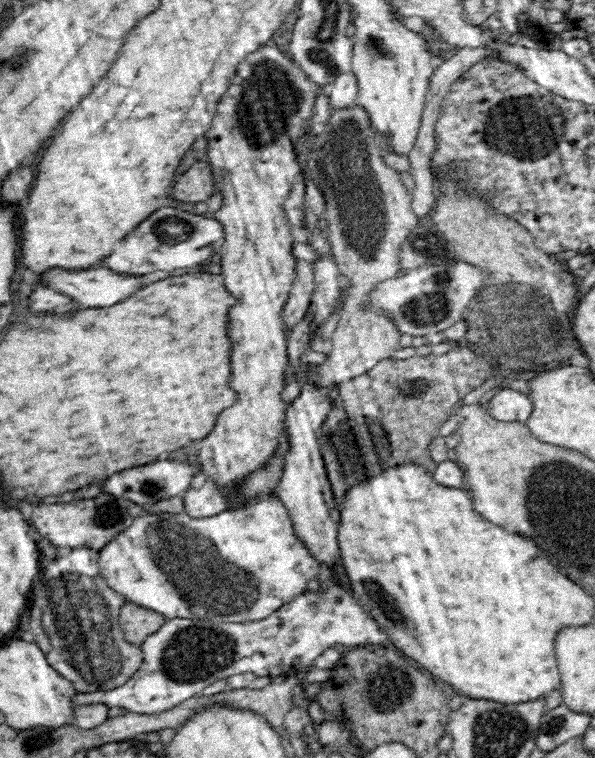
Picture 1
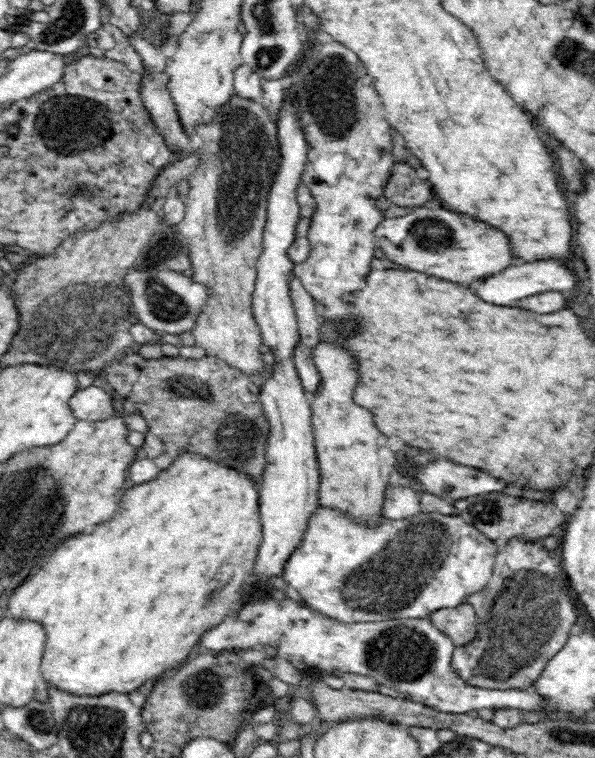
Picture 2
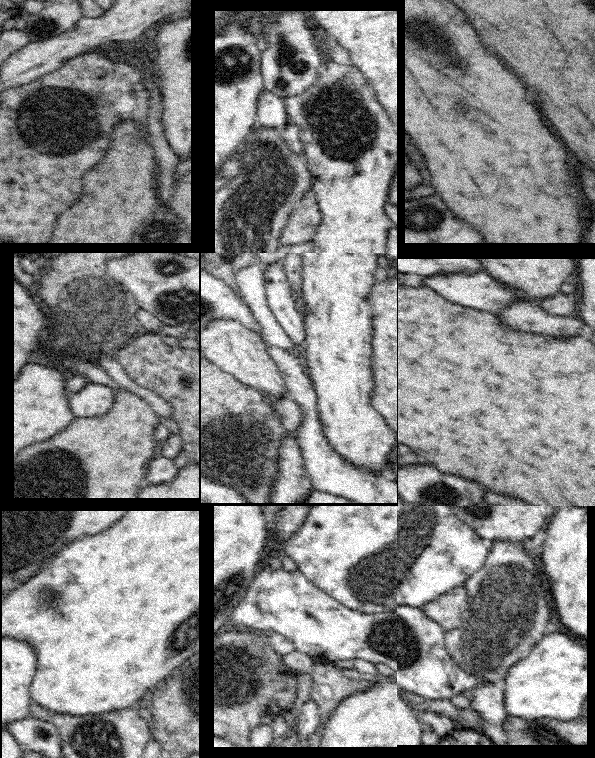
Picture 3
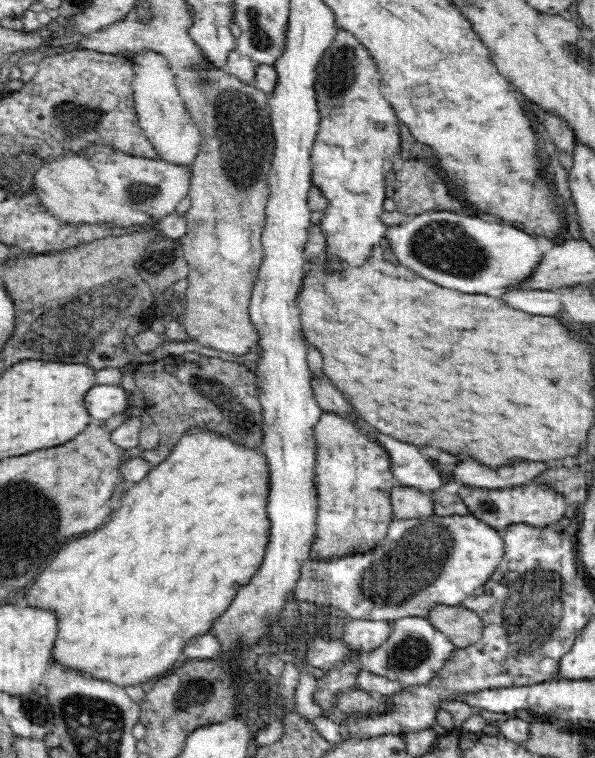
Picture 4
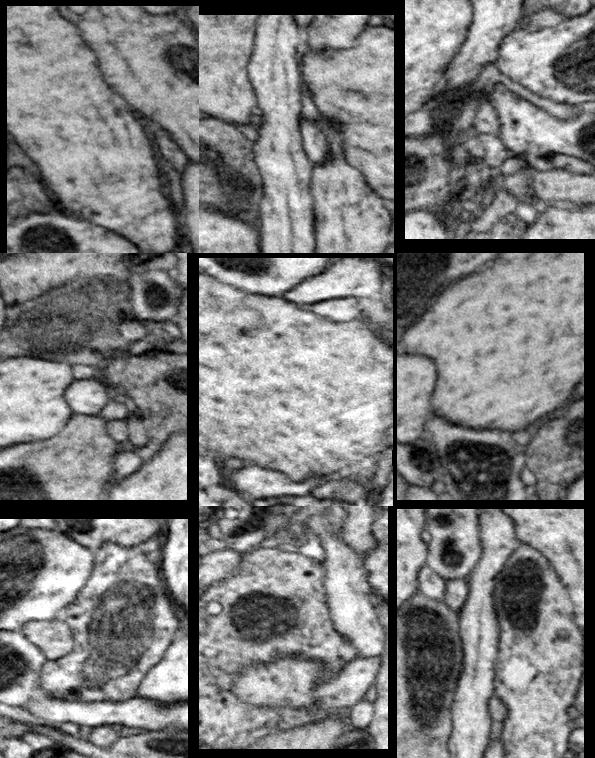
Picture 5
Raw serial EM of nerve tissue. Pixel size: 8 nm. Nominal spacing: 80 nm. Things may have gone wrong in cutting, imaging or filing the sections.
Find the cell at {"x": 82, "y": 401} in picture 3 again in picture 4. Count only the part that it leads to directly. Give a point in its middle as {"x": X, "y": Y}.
{"x": 105, "y": 402}

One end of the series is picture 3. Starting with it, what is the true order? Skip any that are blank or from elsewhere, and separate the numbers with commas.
3, 1, 2, 5, 4

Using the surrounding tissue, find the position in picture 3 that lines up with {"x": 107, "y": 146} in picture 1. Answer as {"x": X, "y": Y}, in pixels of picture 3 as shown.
{"x": 495, "y": 136}

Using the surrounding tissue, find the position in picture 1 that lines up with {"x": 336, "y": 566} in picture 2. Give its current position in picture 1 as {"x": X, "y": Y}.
{"x": 258, "y": 566}

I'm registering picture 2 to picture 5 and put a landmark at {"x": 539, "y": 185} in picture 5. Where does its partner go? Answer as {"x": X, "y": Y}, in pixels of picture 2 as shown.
{"x": 333, "y": 704}

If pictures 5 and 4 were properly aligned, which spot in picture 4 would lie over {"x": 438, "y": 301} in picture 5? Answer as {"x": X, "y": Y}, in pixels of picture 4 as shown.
{"x": 52, "y": 559}

